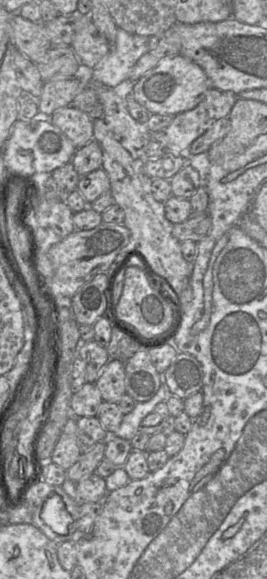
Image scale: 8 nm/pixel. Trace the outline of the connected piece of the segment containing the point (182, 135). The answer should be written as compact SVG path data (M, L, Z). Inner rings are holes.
M211 87L195 108L173 116L169 126L162 130L151 132L152 138L163 145L169 152L186 153L194 140L210 129L218 120L229 116L237 99L238 94Z

